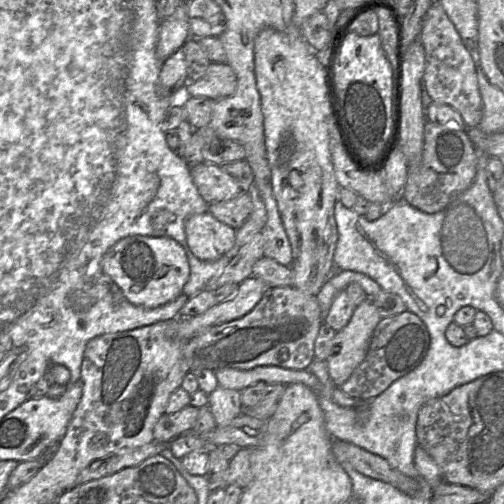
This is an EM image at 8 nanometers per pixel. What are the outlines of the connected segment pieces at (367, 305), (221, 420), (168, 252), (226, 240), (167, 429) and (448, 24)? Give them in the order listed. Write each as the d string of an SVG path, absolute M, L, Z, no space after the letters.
M370 297L355 307L348 324L336 332L333 339L333 349L326 360L326 367L331 381L340 387L365 359L373 332L381 320L381 316Z
M217 386L209 395L208 407L216 426L225 426L242 414L240 391Z
M133 235L120 239L101 260L104 275L136 306L156 308L183 293L190 267L184 248L170 237Z
M209 211L190 216L185 232L189 249L202 261L220 259L236 240L236 230L218 221Z
M188 405L173 414L163 414L154 426L154 440L168 443L175 437L190 432L197 420L199 408Z
M433 1L425 14L419 40L426 53L424 87L432 101L449 105L458 111L467 128L478 127L483 116L483 102L475 64L454 24L438 1Z

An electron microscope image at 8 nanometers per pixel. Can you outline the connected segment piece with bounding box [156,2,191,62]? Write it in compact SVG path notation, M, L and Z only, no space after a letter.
M186 2L179 5L173 14L160 22L156 54L163 62L184 46L191 37Z

